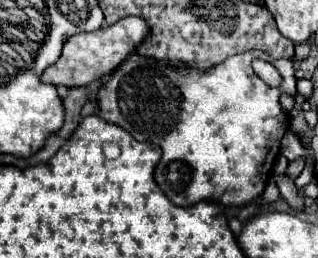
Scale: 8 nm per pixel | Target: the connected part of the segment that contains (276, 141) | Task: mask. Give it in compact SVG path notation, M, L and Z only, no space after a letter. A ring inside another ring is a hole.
M246 51L228 57L224 63L200 73L200 71L178 71L156 59L130 55L112 77L100 87L100 117L120 125L134 139L156 143L162 147L162 159L154 171L154 179L160 189L168 195L174 205L188 207L198 201L216 201L220 205L242 205L262 193L262 175L268 175L274 161L280 155L280 141L288 131L288 115L280 105L280 95L296 95L296 77L292 61L272 59L264 51ZM254 59L272 63L284 77L278 89L268 87L252 69Z

